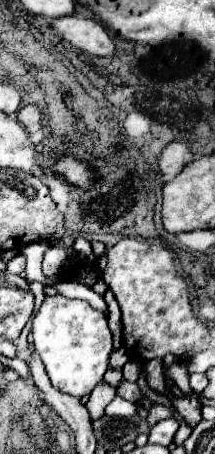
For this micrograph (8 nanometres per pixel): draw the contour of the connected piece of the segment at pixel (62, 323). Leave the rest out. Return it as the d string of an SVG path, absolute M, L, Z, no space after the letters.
M61 294L45 296L31 322L31 336L33 346L51 378L51 384L57 390L83 398L97 382L103 380L109 354L113 352L113 340L107 326L107 316L91 308L89 302L71 300Z

